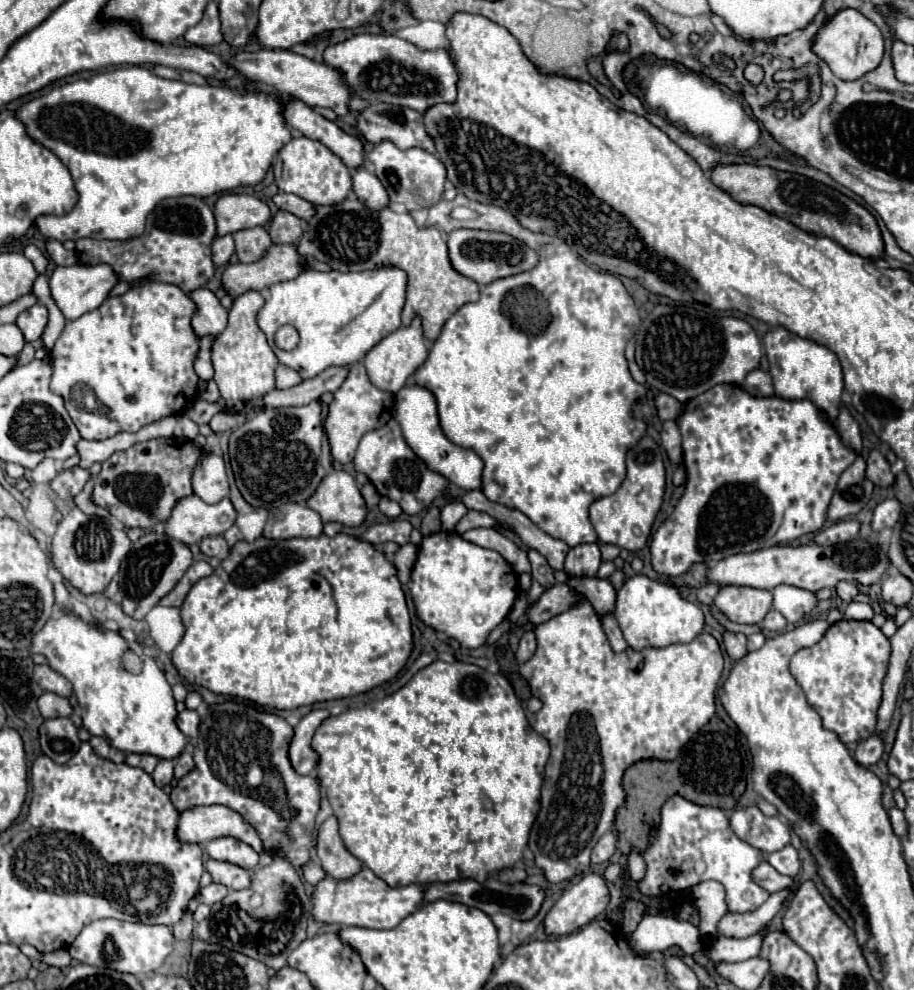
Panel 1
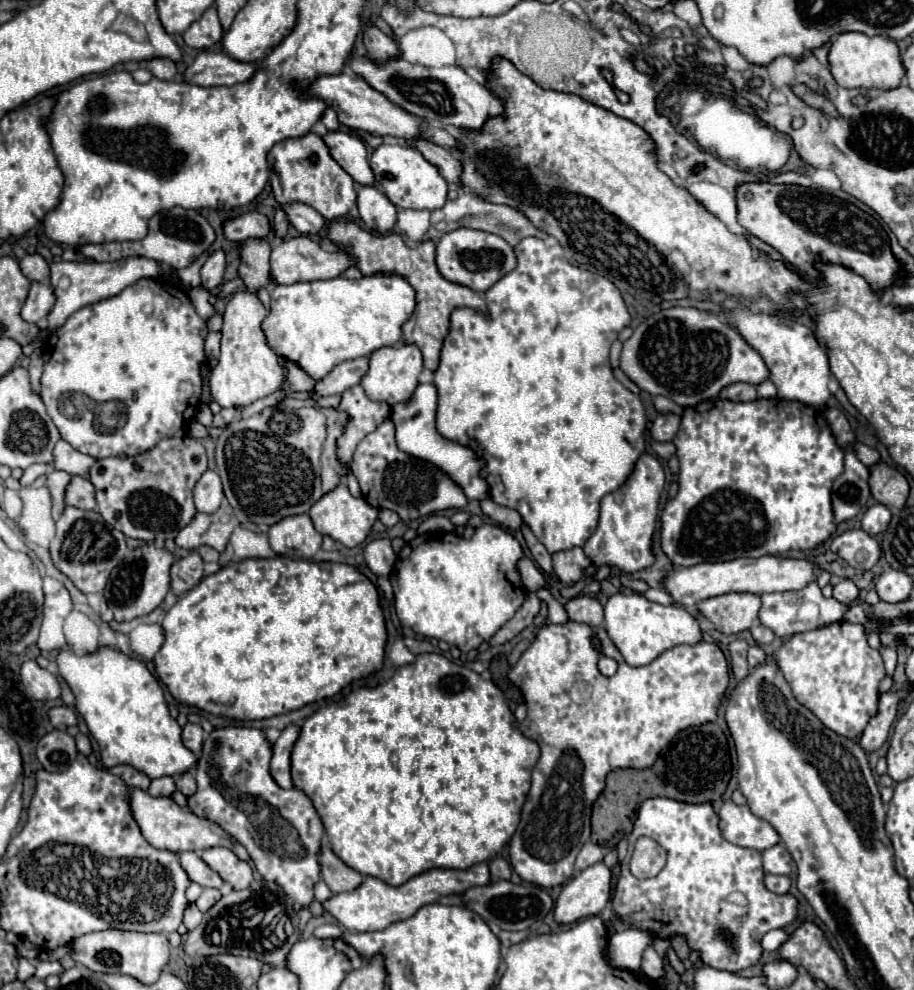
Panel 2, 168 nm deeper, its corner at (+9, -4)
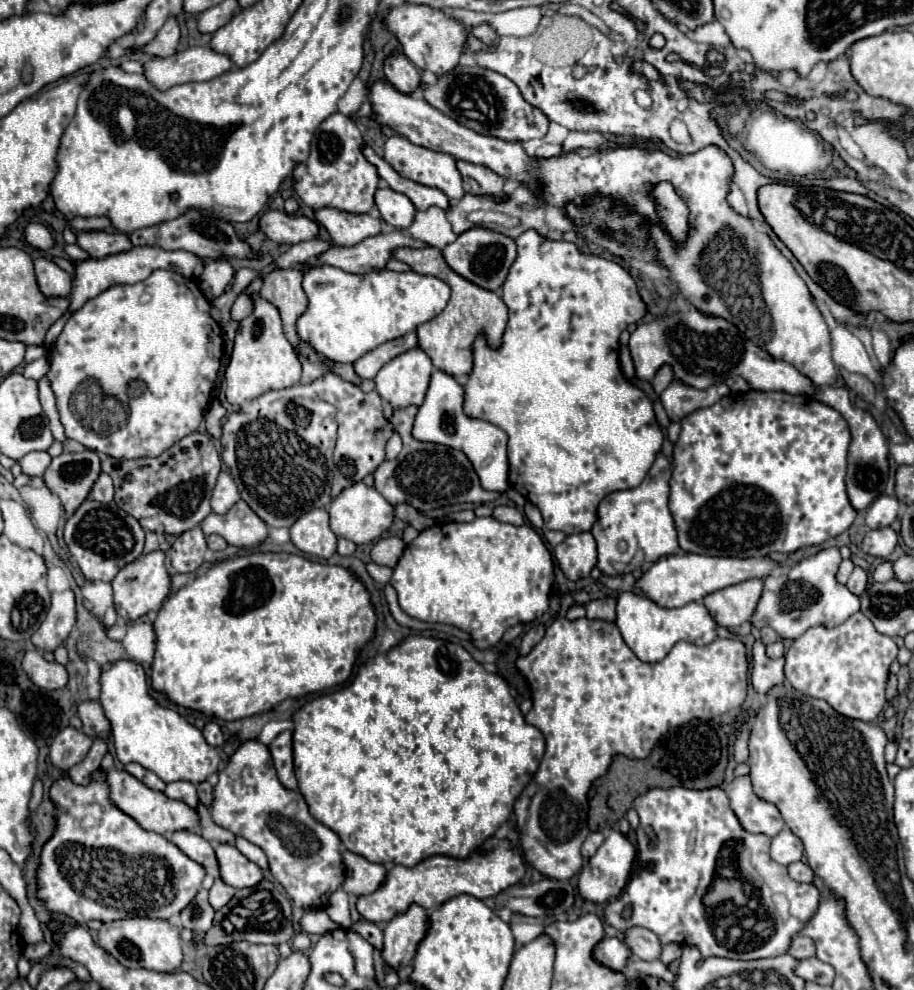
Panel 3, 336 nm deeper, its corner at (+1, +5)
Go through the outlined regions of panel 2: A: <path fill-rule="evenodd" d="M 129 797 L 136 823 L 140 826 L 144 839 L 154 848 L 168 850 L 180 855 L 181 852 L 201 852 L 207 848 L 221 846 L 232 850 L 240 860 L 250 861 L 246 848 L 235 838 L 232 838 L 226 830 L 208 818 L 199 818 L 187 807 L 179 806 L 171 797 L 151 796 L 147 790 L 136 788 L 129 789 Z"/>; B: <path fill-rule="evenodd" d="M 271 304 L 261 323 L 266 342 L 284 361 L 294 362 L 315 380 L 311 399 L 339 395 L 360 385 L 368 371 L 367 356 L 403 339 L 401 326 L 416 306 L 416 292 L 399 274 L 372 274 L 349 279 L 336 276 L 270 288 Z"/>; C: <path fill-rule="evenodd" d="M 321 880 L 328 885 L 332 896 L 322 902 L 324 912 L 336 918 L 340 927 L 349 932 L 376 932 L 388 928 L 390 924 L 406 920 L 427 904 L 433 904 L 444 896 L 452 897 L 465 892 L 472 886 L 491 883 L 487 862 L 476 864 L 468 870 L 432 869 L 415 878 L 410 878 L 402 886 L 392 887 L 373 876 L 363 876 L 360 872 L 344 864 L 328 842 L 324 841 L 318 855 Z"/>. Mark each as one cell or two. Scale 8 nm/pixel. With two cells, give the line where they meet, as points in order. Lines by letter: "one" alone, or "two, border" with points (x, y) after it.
A: one
B: two, border (366, 357), (346, 359), (315, 381)
C: two, border (363, 876), (361, 881), (352, 889), (332, 893)

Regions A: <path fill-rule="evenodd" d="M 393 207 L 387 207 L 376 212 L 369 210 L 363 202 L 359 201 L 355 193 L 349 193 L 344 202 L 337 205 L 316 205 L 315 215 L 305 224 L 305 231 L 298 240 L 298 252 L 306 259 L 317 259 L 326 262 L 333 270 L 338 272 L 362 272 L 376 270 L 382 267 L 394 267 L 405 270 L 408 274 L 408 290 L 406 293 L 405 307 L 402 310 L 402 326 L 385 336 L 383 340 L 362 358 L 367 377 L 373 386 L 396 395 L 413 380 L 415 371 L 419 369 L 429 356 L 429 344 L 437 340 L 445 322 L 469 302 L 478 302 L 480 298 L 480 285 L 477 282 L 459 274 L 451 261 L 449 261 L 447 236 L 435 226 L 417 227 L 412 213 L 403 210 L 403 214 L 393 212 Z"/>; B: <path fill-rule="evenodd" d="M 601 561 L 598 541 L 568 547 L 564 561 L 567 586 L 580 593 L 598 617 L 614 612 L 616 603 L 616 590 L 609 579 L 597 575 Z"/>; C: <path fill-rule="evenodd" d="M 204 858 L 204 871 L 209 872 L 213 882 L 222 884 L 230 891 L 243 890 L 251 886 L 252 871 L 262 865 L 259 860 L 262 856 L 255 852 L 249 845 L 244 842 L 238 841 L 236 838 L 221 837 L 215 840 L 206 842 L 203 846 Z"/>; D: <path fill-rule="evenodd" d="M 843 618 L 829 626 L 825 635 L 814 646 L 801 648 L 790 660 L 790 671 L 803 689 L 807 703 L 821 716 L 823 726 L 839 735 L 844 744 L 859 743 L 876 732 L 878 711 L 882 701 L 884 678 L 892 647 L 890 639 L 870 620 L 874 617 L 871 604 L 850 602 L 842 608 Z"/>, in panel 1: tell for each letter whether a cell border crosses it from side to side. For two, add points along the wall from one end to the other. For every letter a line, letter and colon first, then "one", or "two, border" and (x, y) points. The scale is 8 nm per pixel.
A: two, border (402, 326), (408, 325), (416, 316), (418, 317), (424, 337), (429, 343)
B: two, border (568, 575), (583, 576), (597, 576)
C: two, border (207, 857), (229, 861), (251, 871)
D: two, border (841, 619), (855, 619), (869, 621)

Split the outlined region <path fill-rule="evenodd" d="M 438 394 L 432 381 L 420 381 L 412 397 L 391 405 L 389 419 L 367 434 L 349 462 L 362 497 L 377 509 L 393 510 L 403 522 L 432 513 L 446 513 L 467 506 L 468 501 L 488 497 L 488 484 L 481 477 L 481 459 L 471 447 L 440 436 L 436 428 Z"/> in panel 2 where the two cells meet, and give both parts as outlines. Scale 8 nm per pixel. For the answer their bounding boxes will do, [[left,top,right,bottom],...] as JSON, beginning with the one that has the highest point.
[[389,381,488,501],[348,419,469,522]]

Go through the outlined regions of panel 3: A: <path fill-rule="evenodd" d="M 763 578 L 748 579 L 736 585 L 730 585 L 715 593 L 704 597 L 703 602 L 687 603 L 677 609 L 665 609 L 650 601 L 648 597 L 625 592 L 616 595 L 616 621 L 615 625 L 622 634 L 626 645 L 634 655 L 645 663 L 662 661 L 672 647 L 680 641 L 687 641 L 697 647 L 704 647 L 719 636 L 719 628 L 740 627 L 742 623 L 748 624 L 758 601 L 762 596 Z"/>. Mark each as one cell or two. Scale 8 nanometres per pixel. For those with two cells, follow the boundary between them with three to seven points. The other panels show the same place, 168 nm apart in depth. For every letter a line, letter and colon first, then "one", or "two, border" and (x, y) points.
A: two, border (702, 602), (709, 616), (719, 627)

